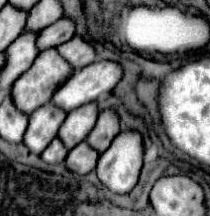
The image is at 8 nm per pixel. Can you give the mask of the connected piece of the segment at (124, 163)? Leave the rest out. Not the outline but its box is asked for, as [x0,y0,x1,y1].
[96,130,144,192]

